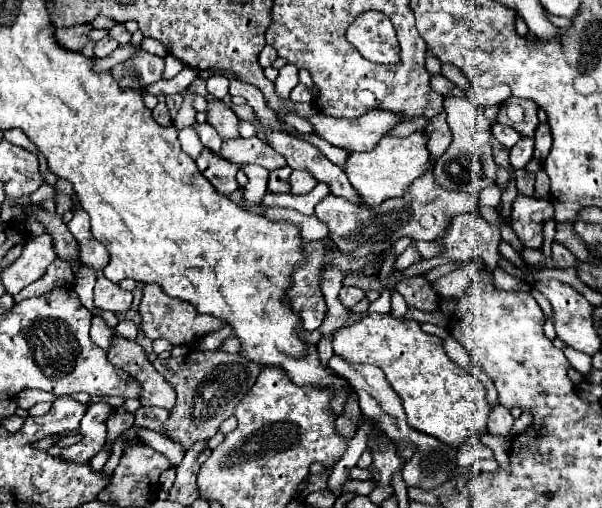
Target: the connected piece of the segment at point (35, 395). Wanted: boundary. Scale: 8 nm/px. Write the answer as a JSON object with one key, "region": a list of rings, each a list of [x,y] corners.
{"region":[[[28,389],[19,393],[16,397],[16,403],[19,408],[29,410],[38,402],[53,402],[56,395],[38,389]]]}

